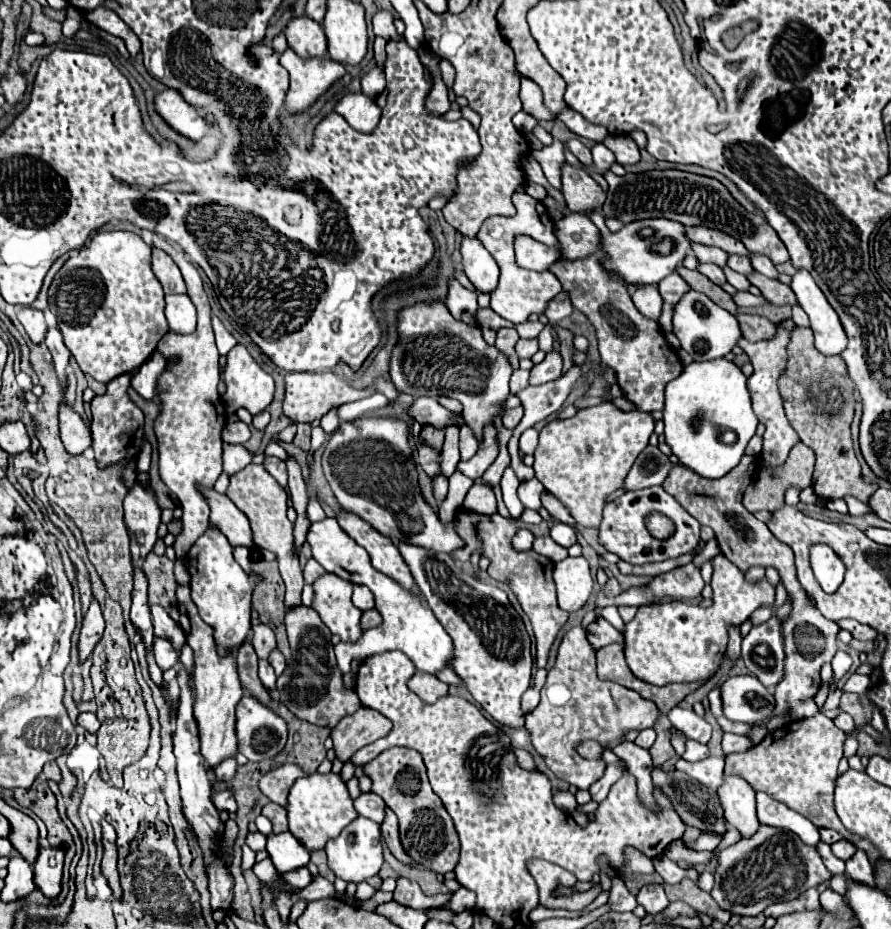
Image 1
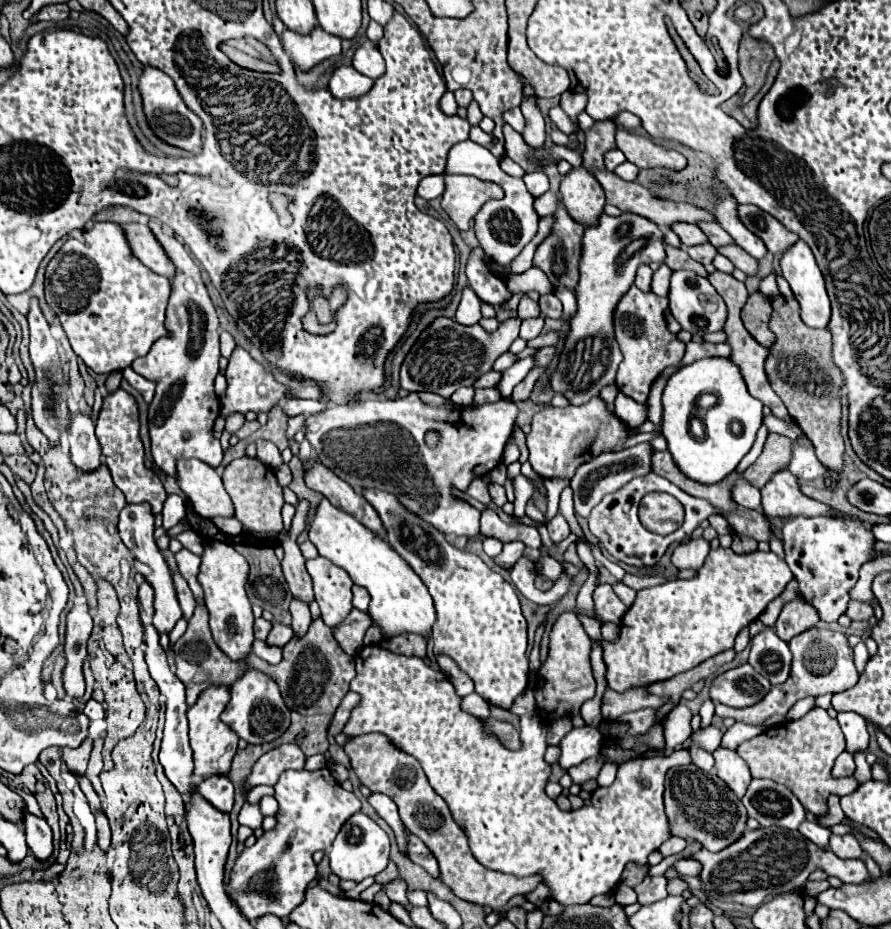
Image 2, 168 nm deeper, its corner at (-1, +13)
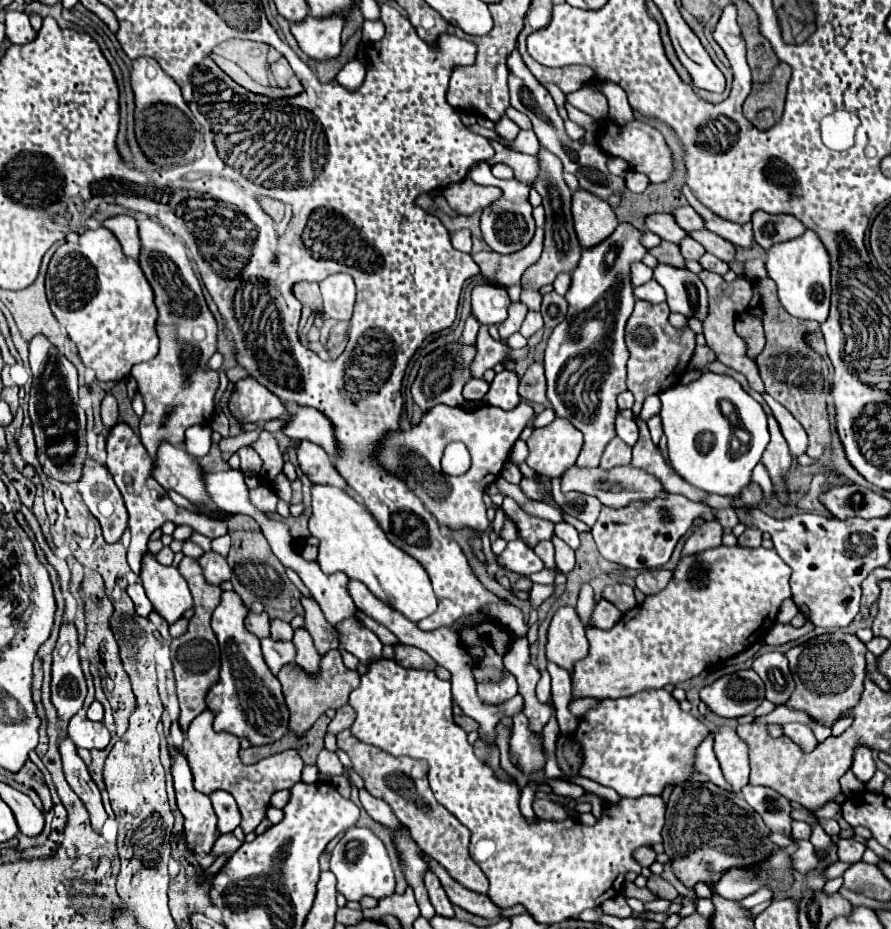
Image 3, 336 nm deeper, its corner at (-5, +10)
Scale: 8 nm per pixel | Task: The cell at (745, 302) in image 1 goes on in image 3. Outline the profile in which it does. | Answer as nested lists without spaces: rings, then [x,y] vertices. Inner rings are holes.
[[[701,271],[701,273],[699,273],[699,279],[703,281],[703,285],[705,285],[707,291],[709,291],[709,293],[707,293],[707,295],[709,295],[709,315],[707,315],[707,319],[703,321],[703,335],[705,335],[705,339],[707,339],[709,349],[715,351],[717,359],[719,359],[723,365],[727,365],[727,367],[731,367],[731,369],[743,373],[743,375],[747,377],[749,385],[751,385],[757,393],[763,393],[765,389],[763,389],[763,381],[761,381],[761,377],[759,377],[757,365],[753,363],[753,359],[747,357],[747,353],[745,353],[745,351],[747,351],[745,341],[743,341],[743,339],[735,333],[735,329],[733,329],[737,311],[743,311],[743,309],[749,307],[749,301],[751,301],[751,281],[747,281],[745,277],[737,277],[735,281],[727,283],[721,275],[711,273],[711,271]]]

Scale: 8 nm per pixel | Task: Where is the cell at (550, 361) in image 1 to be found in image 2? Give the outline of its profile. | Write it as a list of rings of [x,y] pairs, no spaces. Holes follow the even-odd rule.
[[[533,356],[523,358],[523,360],[519,360],[515,366],[507,368],[507,370],[503,372],[503,378],[501,378],[499,386],[497,386],[497,388],[501,390],[501,396],[503,396],[503,398],[509,398],[509,396],[511,396],[511,390],[513,390],[533,368],[535,368],[535,358],[533,358]]]

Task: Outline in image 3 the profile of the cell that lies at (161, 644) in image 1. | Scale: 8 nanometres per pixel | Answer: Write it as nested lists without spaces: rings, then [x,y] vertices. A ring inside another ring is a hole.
[[[149,553],[143,557],[141,583],[155,611],[165,617],[167,623],[181,619],[183,613],[193,605],[187,581],[177,567],[165,567]]]

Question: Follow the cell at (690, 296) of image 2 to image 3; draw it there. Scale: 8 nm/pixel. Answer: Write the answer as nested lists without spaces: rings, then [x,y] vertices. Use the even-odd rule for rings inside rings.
[[[659,263],[653,269],[653,279],[665,289],[667,305],[673,313],[695,315],[699,321],[707,317],[707,289],[695,273]]]

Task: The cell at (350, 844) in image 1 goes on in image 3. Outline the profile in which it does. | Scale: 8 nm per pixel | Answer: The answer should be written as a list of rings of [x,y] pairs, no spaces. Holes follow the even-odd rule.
[[[351,827],[331,853],[331,873],[337,877],[337,891],[347,901],[361,901],[365,895],[377,901],[395,893],[395,875],[385,845],[369,829]]]

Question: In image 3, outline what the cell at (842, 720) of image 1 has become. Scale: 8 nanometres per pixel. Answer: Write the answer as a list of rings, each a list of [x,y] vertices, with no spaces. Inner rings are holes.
[[[857,747],[855,751],[855,761],[853,761],[853,767],[851,767],[853,775],[861,781],[861,783],[867,783],[873,775],[875,775],[875,763],[873,763],[873,757],[871,757],[871,751],[867,747]]]

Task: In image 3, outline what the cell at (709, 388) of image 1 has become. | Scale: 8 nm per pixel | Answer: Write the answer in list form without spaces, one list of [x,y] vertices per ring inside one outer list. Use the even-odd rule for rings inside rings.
[[[705,373],[701,379],[689,385],[673,385],[671,389],[659,393],[663,409],[661,423],[663,433],[667,437],[667,449],[671,467],[681,475],[687,483],[717,495],[739,497],[743,487],[751,483],[751,471],[761,461],[761,455],[769,443],[767,431],[767,415],[759,401],[743,391],[743,387],[729,375]],[[729,401],[735,407],[735,417],[729,419],[721,413],[719,403]],[[701,433],[711,433],[709,451],[701,453],[699,437]],[[743,435],[743,439],[741,439]],[[747,437],[747,439],[745,439]],[[733,441],[741,443],[733,443]]]

